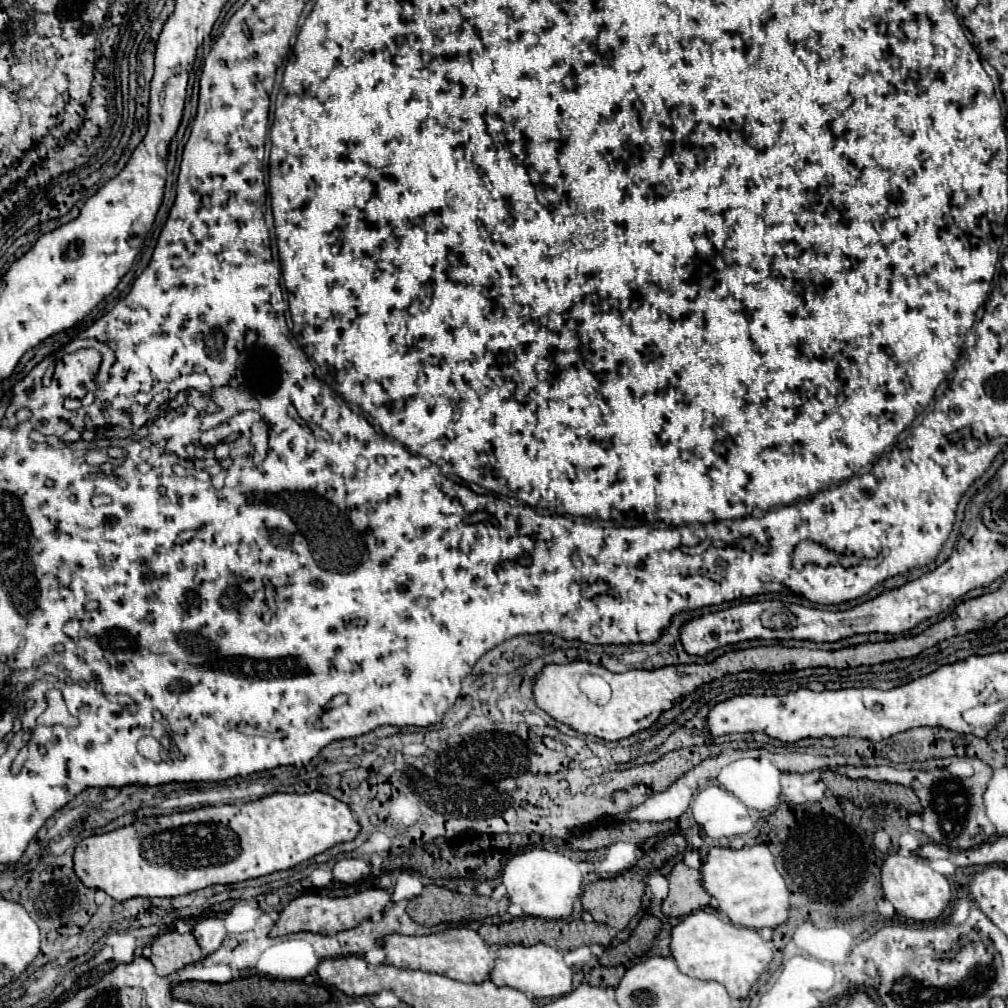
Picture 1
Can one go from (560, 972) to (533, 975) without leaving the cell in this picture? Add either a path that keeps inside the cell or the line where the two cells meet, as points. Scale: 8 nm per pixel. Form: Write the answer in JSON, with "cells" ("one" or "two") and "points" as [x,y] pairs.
{"cells":"one","points":[[546,972]]}

